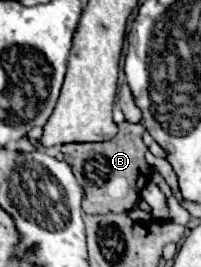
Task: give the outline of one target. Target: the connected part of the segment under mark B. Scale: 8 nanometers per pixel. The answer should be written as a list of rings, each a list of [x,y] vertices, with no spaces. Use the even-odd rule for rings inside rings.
[[[122,121],[120,131],[110,141],[102,143],[70,143],[62,145],[66,161],[72,165],[74,175],[84,191],[82,209],[84,213],[126,213],[136,203],[140,191],[150,181],[152,167],[146,163],[146,145],[142,143],[144,125]]]

